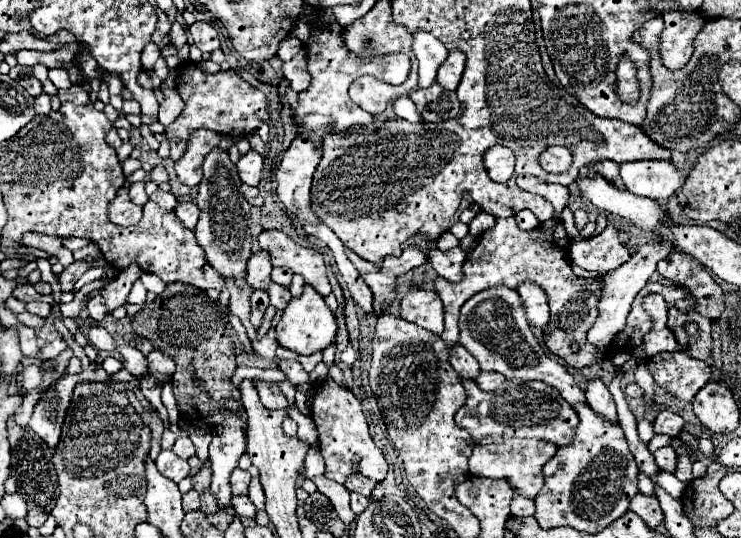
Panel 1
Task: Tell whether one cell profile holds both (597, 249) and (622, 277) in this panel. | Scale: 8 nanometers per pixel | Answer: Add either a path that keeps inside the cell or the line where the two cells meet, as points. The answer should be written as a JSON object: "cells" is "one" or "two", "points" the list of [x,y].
{"cells":"two","points":[[570,260],[574,261],[576,265],[586,268],[588,271],[607,273],[625,265],[630,260],[631,254]]}

